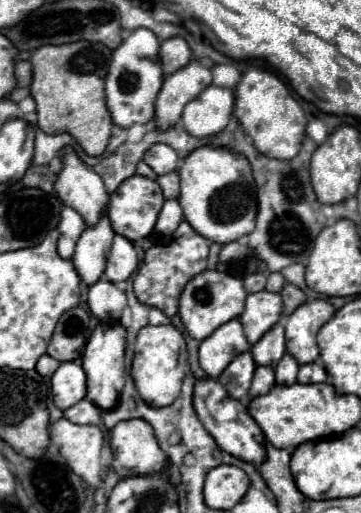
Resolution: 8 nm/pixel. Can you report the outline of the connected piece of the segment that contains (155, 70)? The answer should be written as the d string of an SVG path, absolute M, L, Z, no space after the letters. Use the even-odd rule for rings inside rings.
M135 29L115 51L105 77L105 101L111 119L117 127L131 127L133 123L149 123L155 113L155 97L163 85L163 69L157 59L145 55L159 55L159 39L153 31Z

